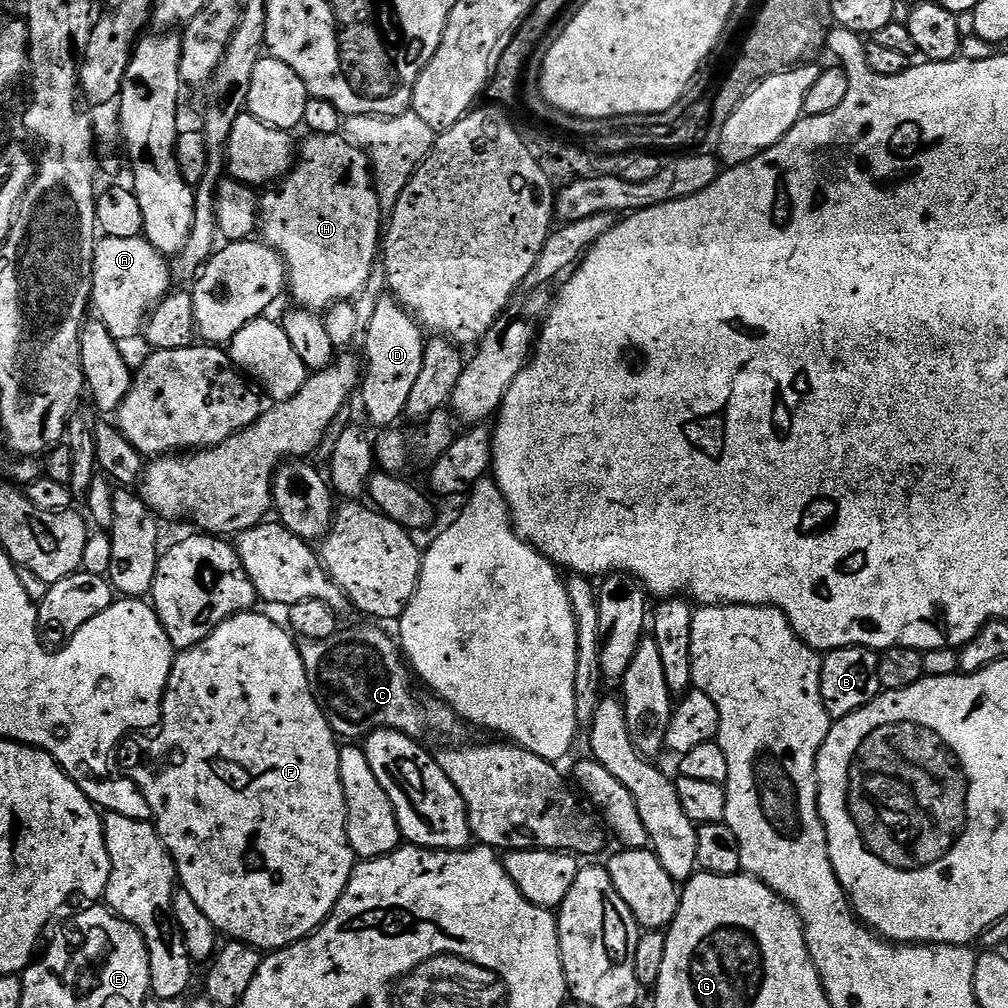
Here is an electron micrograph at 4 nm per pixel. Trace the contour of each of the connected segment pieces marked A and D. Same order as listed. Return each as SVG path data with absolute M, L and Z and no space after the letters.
M143 235L134 238L110 238L104 236L97 239L92 249L92 299L91 311L95 319L110 330L110 334L118 342L132 340L141 335L144 322L149 312L169 295L168 276L169 261L161 255L152 243Z
M384 294L381 300L377 299L374 303L370 326L362 332L362 344L363 340L364 365L362 387L358 396L364 399L369 422L384 430L395 425L392 423L404 416L410 390L414 390L414 382L418 382L418 373L422 370L426 332L416 317L407 308L403 308L395 296Z

